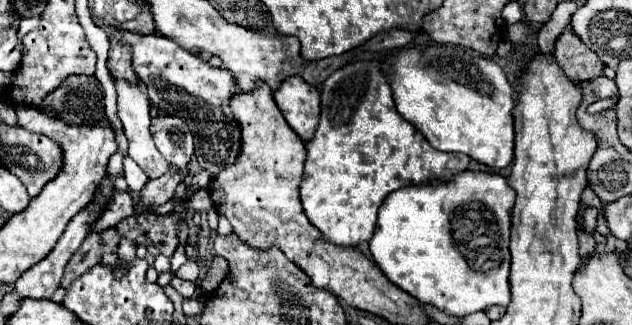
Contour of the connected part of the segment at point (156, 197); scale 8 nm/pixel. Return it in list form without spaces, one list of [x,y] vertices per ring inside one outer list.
[[[171,166],[169,172],[161,178],[149,180],[147,186],[141,192],[141,202],[139,206],[135,206],[137,212],[145,212],[145,204],[153,204],[153,206],[161,206],[165,202],[169,202],[175,196],[175,188],[189,176],[189,168],[177,168]]]

